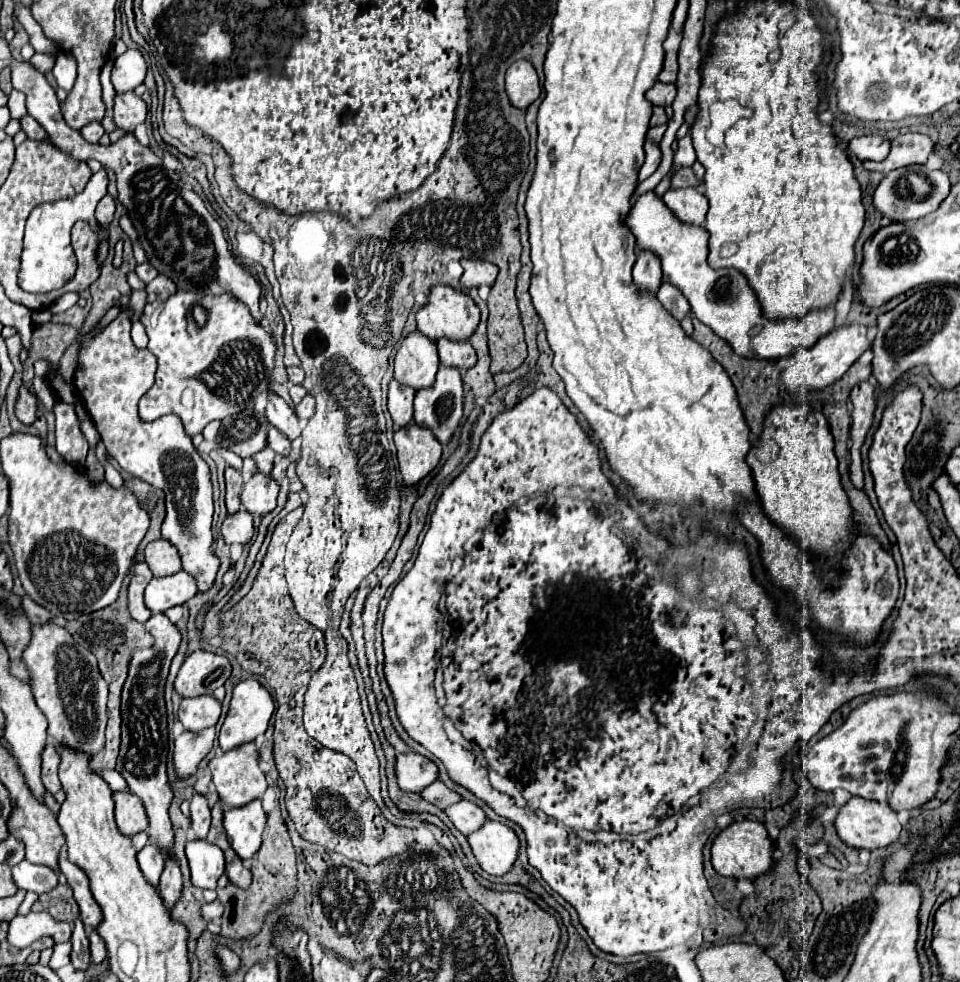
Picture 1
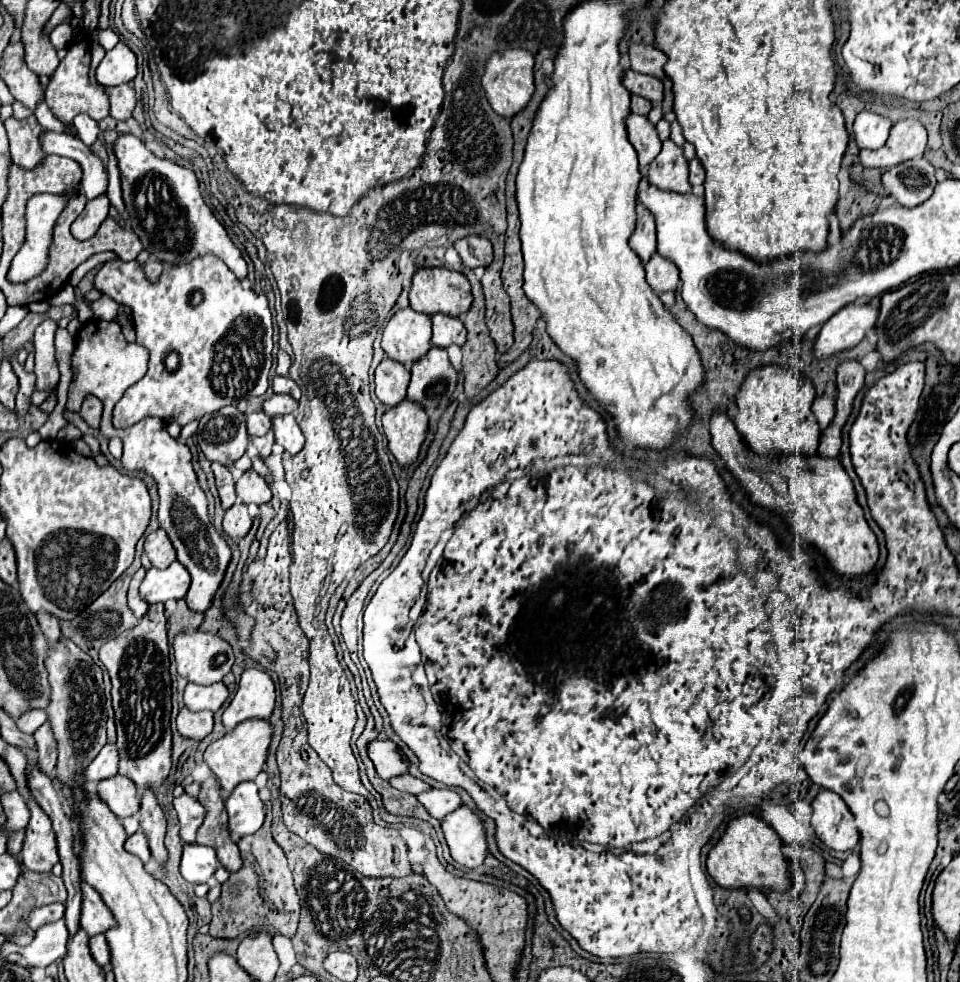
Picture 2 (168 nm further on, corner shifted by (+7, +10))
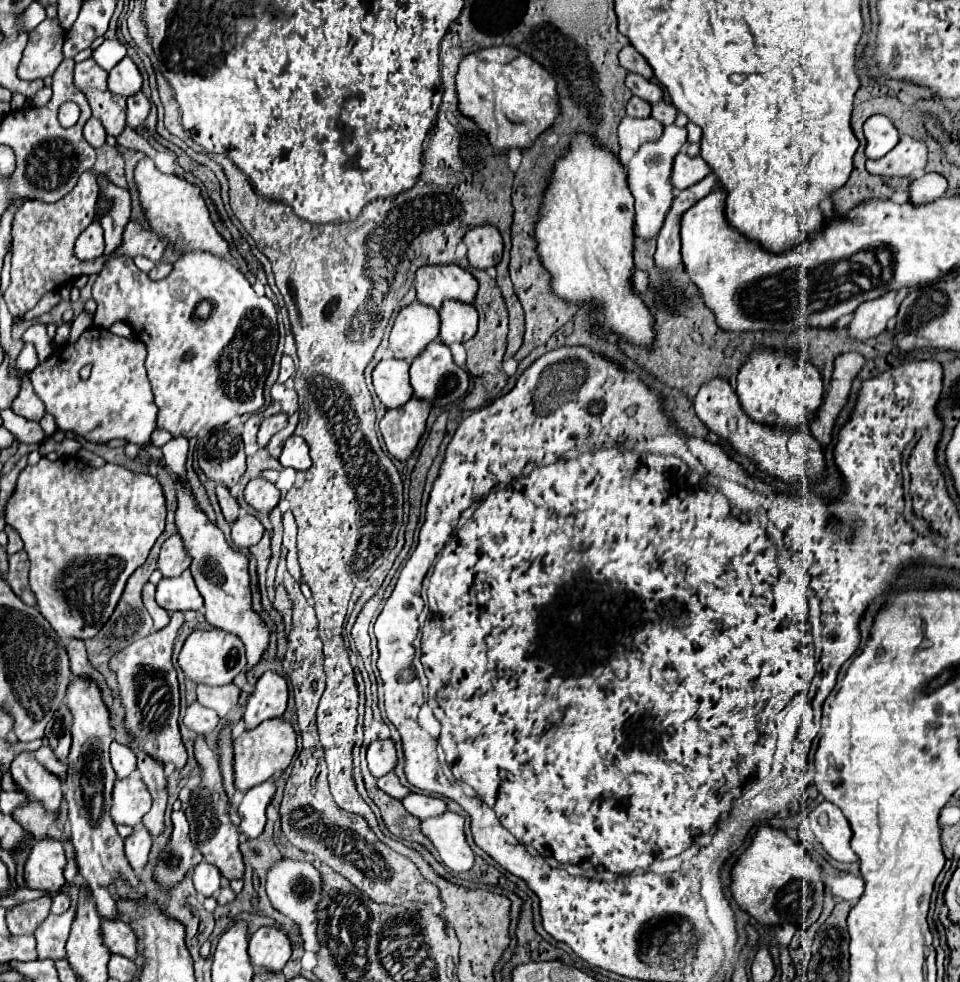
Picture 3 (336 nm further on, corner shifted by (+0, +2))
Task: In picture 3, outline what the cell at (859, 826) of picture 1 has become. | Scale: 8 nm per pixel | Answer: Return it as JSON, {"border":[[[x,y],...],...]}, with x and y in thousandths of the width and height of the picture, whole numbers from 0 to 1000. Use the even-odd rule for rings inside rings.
{"border":[[[855,817],[841,831],[841,839],[845,841],[849,853],[857,859],[859,868],[874,878],[891,878],[893,870],[886,866],[886,841],[880,835],[878,827],[866,819]]]}

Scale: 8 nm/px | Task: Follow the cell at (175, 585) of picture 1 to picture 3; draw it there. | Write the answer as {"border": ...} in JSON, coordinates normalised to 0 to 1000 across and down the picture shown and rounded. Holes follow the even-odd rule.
{"border":[[[197,580],[184,589],[170,589],[164,597],[164,615],[174,623],[182,621],[209,621],[211,609],[201,593]]]}

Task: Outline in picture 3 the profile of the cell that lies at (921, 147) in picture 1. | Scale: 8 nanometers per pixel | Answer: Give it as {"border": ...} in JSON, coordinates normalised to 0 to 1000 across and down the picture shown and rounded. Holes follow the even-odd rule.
{"border":[[[941,138],[936,147],[916,163],[903,163],[903,175],[920,181],[947,179],[953,173],[961,173],[966,167],[966,151],[961,145]]]}

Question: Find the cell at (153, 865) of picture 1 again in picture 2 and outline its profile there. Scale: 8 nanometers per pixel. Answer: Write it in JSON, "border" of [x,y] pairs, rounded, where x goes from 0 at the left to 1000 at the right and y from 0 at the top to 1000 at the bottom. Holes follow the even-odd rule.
{"border":[[[142,847],[142,849],[133,851],[129,864],[131,864],[133,868],[140,868],[142,872],[146,872],[148,878],[154,878],[154,876],[156,876],[156,864],[154,864],[154,855],[152,855],[150,847]]]}

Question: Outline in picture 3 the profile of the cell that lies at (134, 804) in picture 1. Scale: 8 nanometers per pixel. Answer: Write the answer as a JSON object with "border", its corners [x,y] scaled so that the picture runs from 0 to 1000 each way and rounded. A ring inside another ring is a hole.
{"border":[[[145,790],[120,794],[116,831],[120,839],[143,841],[157,823],[157,809]]]}

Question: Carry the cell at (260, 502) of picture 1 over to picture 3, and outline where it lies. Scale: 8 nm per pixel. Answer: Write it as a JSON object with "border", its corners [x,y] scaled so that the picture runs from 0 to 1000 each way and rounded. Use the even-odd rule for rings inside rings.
{"border":[[[266,487],[255,497],[255,511],[270,521],[282,521],[291,511],[291,499],[276,487]]]}

